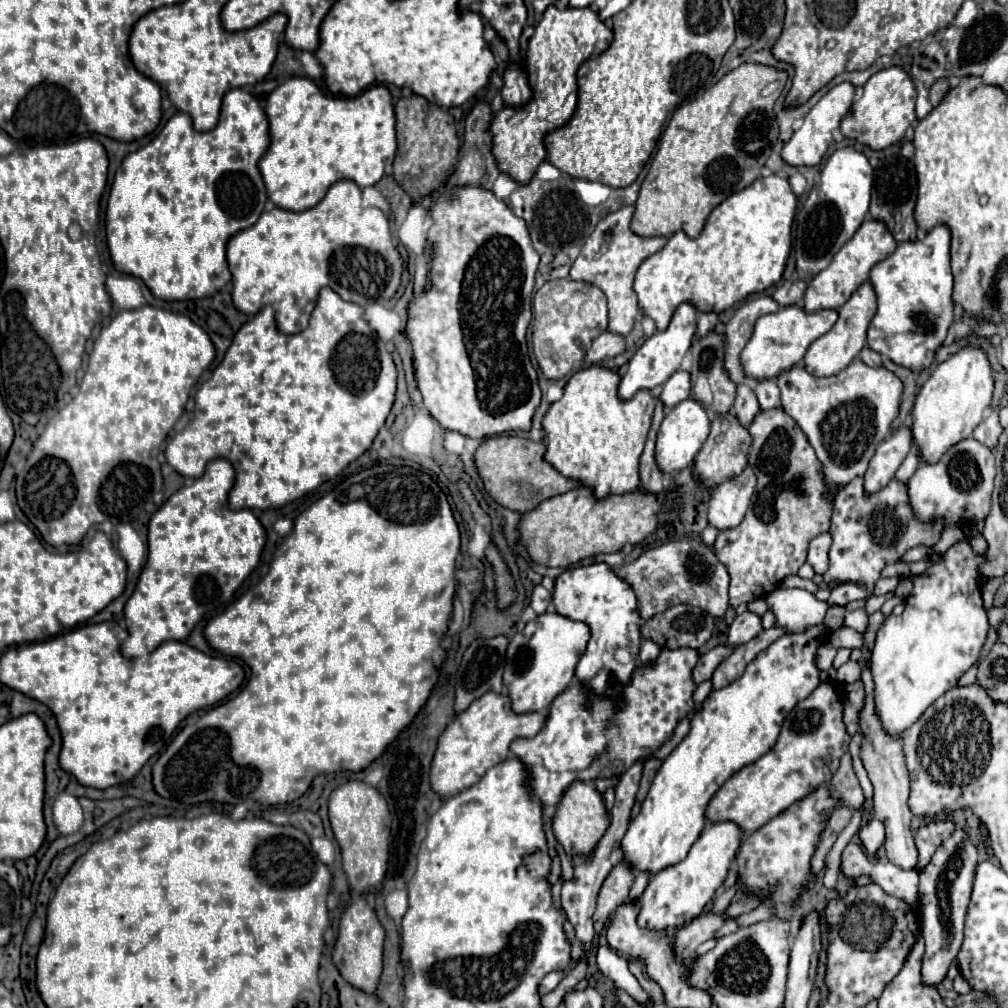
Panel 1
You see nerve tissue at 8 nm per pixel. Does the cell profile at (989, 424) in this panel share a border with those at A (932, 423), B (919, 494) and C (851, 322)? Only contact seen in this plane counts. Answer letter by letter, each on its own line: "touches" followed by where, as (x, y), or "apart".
A: touches (978, 424)
B: touches (981, 443)
C: apart

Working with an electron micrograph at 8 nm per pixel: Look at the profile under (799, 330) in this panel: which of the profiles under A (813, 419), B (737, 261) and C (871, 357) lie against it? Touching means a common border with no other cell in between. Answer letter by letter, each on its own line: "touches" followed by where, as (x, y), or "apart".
A: touches (788, 368)
B: apart
C: apart

